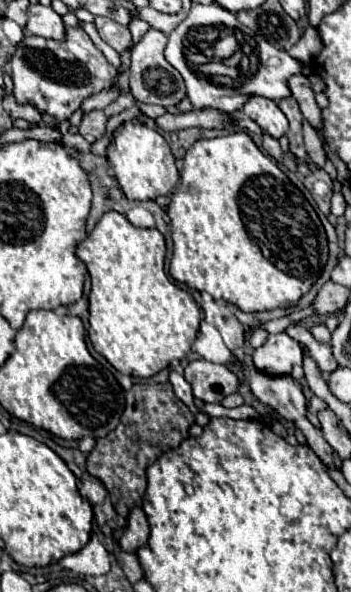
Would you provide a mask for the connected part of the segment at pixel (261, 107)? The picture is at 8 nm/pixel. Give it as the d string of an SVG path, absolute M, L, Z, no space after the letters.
M250 97L244 107L242 107L244 115L248 115L252 121L256 121L260 125L260 129L264 133L268 133L270 137L278 139L288 131L288 119L284 117L284 113L280 111L280 107L264 97Z

